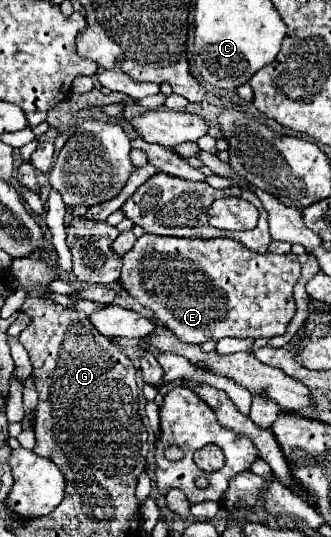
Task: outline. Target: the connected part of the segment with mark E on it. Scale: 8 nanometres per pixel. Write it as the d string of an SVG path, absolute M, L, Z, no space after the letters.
M141 235L133 249L123 255L121 283L131 297L135 297L145 309L153 311L157 321L171 329L185 343L219 341L223 337L277 337L287 331L291 317L295 315L293 285L299 279L301 265L297 255L259 255L243 247L233 239L179 239Z

